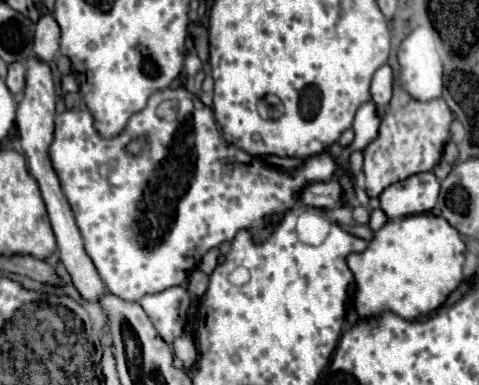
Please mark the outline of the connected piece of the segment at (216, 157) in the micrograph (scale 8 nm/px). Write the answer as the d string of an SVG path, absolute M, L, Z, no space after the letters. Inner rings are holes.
M186 87L156 91L148 105L134 113L128 119L128 125L112 139L106 139L96 131L94 117L88 109L66 109L56 115L50 161L72 207L76 225L82 229L86 253L94 261L108 291L116 297L124 297L126 301L140 301L148 293L160 293L168 287L184 285L192 269L198 267L200 259L212 247L232 241L242 229L252 233L254 243L262 243L284 213L298 205L298 195L308 183L330 181L338 169L338 159L332 157L330 151L308 157L300 167L286 171L268 165L260 157L254 157L232 143L226 143L216 125L212 107L206 107ZM164 99L178 99L180 107L176 121L164 121L156 115L156 107ZM134 139L142 139L146 143L138 155L126 151L126 145Z

